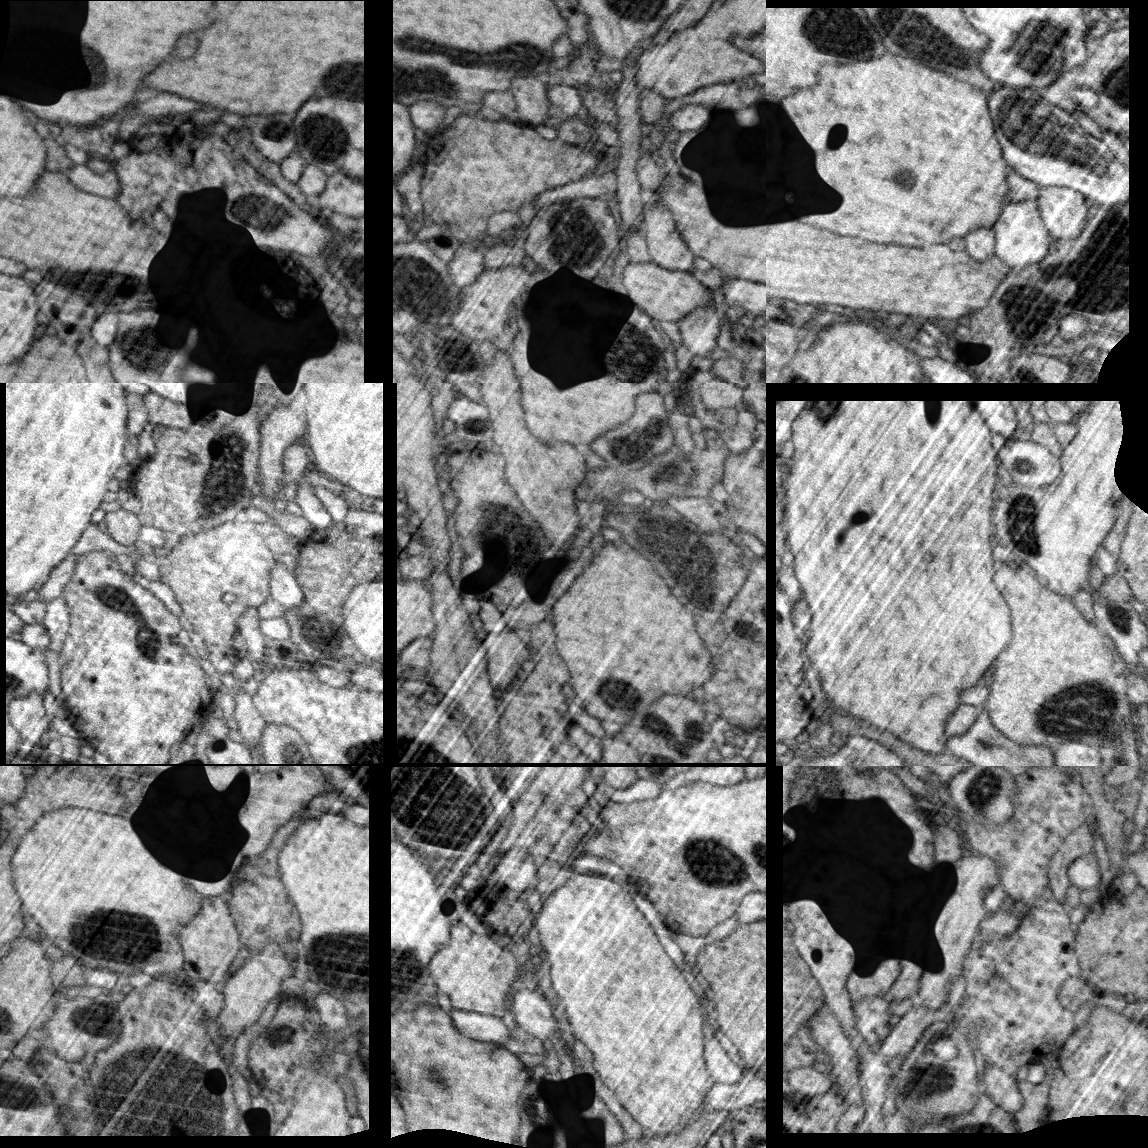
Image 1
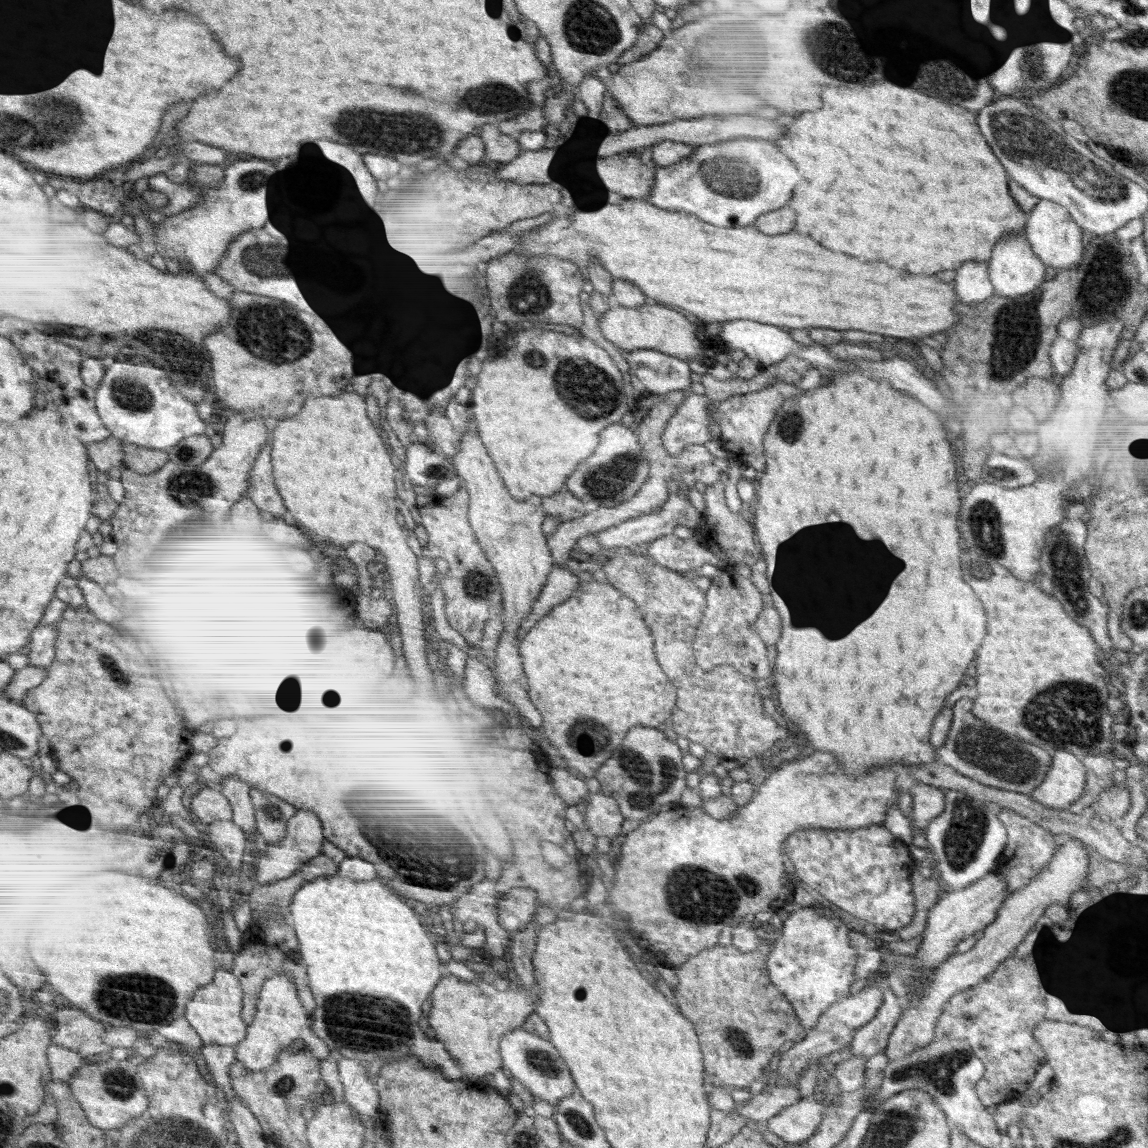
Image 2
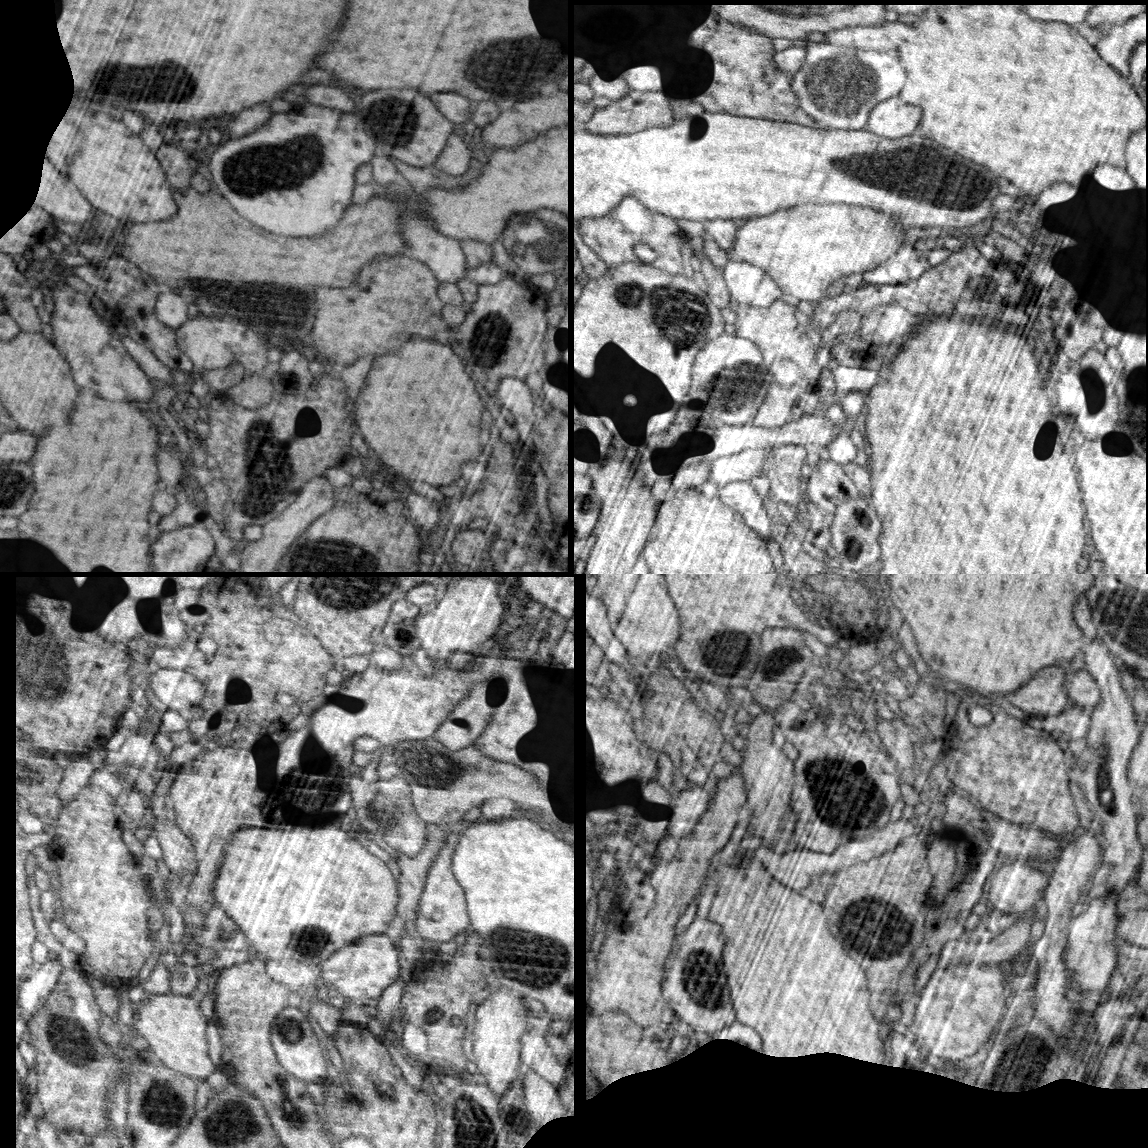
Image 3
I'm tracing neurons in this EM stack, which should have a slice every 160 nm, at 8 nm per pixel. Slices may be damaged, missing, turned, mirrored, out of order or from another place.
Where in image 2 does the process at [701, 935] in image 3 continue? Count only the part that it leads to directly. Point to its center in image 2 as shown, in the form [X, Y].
[534, 1062]

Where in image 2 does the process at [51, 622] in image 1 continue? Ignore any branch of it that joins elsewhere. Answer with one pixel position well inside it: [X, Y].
[43, 649]

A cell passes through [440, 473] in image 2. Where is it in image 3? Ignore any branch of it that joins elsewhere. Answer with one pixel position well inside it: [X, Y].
[514, 394]

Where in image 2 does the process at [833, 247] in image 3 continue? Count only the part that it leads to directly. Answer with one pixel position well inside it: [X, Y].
[657, 327]

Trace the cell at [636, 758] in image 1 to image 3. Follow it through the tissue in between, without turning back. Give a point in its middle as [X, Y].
[769, 776]

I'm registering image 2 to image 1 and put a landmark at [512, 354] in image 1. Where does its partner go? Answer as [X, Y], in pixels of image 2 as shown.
[477, 393]

